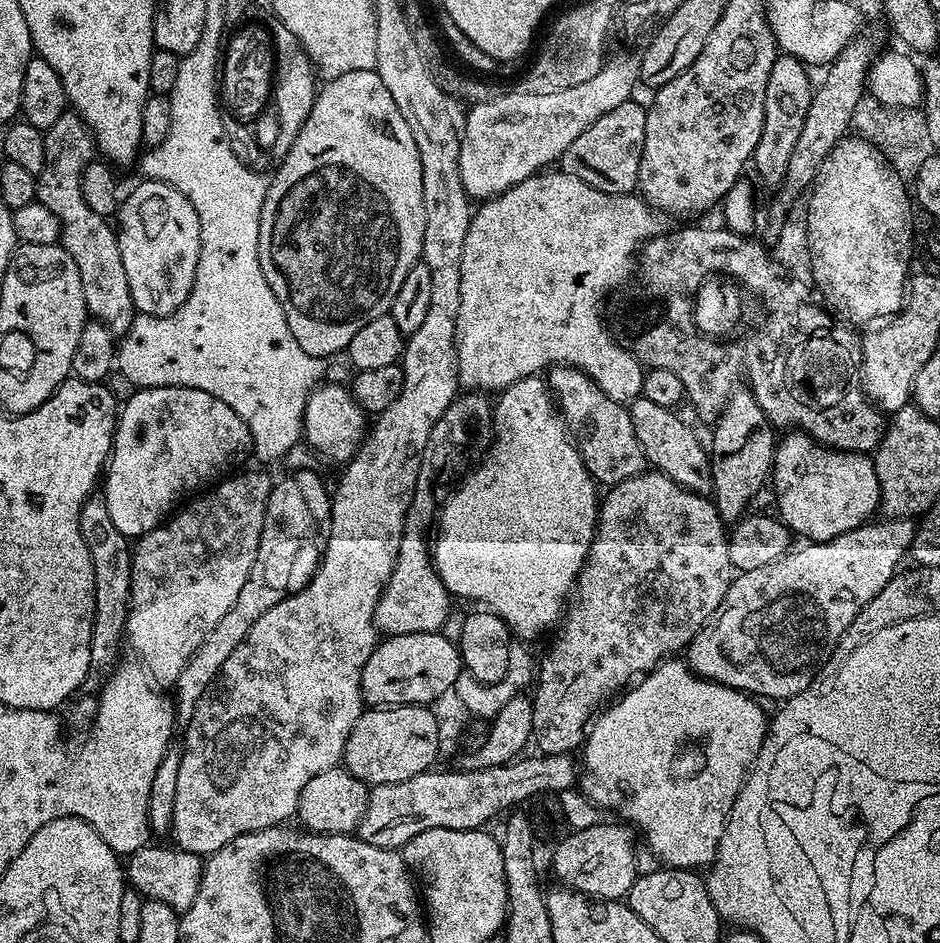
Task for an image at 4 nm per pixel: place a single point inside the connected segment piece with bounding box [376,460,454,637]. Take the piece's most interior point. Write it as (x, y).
(414, 600)

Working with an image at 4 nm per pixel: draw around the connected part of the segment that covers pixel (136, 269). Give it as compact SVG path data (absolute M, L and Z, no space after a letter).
M145 179L128 197L123 197L118 208L118 235L122 250L122 266L126 266L126 278L130 282L130 298L137 313L146 316L169 316L186 302L194 286L200 253L200 227L194 206L174 186L157 180Z

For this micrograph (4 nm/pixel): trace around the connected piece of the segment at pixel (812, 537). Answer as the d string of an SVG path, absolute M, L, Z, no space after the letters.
M792 430L776 445L770 473L771 487L776 487L776 508L779 519L797 537L805 536L808 542L833 540L838 534L846 534L860 524L869 523L880 507L880 483L876 473L876 462L863 452L846 452L827 448L801 430Z

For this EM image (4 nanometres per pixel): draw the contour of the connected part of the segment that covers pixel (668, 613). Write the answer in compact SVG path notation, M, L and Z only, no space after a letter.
M655 470L639 472L634 478L626 478L620 484L611 485L607 492L608 497L605 500L603 497L598 508L596 532L592 536L588 557L576 580L576 587L565 607L564 615L555 629L556 641L549 646L548 653L540 660L540 681L537 682L536 692L534 691L532 696L532 709L534 710L532 738L535 751L546 756L563 752L575 753L583 745L586 739L586 729L601 711L602 706L607 705L617 694L623 693L633 678L639 678L651 672L663 661L683 653L691 644L692 639L715 616L722 598L726 598L726 590L734 579L726 535L726 522L720 517L715 503L708 496L700 496L697 492L683 488L678 482L674 482L670 477L663 476L661 472Z

